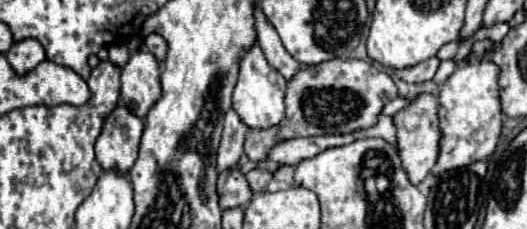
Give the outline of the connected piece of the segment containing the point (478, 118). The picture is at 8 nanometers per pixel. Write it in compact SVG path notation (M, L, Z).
M480 60L478 64L462 64L456 68L456 72L446 80L446 84L440 90L438 102L440 102L440 130L442 130L442 140L440 140L440 158L432 168L432 174L438 176L446 170L468 166L478 160L486 160L500 138L502 130L502 106L500 106L500 86L498 86L498 74L500 68L490 62L490 60Z

